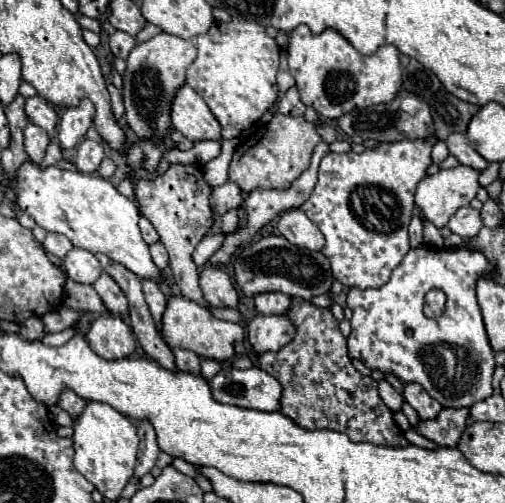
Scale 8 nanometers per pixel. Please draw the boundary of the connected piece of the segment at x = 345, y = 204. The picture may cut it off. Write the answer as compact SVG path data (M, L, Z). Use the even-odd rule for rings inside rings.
M417 138L417 140L399 140L399 142L381 142L373 150L361 154L347 152L335 154L329 152L319 164L319 180L311 198L301 206L301 210L319 226L325 236L323 254L331 262L331 272L337 282L345 288L381 288L389 282L393 268L401 264L409 252L409 222L413 216L413 196L417 184L427 176L427 168L433 164L431 148L437 138Z

